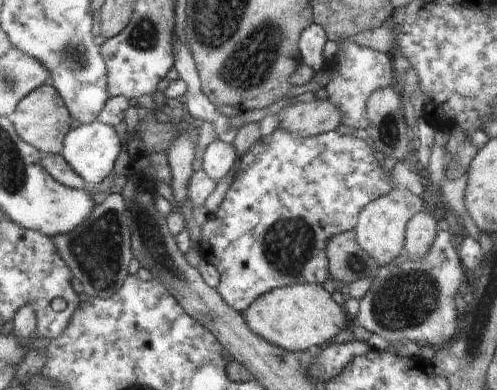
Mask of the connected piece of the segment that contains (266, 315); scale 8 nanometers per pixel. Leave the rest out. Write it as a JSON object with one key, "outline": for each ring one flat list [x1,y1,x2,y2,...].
{"outline":[[315,283,292,284,270,290,253,301,243,313,247,326,257,336,291,352,321,348,350,325,344,307,335,303,322,285]]}

